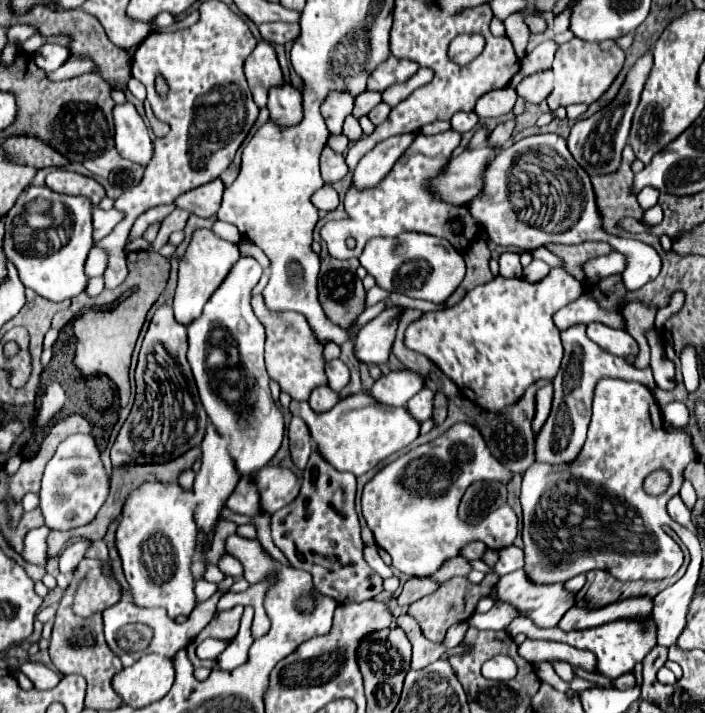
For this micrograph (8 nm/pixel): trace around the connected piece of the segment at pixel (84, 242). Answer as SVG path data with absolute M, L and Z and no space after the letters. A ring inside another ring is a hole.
M32 186L19 196L16 204L6 217L8 218L5 224L6 241L4 241L3 248L6 250L6 258L18 268L20 280L26 288L32 288L36 294L40 294L40 296L44 296L52 302L62 302L66 298L74 298L74 296L78 296L80 292L86 290L88 276L84 272L84 264L86 264L88 252L94 246L94 238L92 238L92 202L86 196L64 196L64 194L54 194L46 186L40 186L40 188ZM36 196L42 196L42 198L48 198L48 200L72 200L72 222L74 222L72 238L68 240L66 246L52 252L50 256L28 256L26 252L16 250L16 242L14 242L14 234L12 234L14 229L13 218L22 213L27 200L34 200Z

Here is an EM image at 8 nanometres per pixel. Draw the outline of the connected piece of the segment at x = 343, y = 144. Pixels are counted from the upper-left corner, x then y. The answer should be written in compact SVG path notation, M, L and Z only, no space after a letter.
M336 134L336 136L330 136L330 140L328 140L328 146L330 146L332 150L340 152L340 154L344 154L344 152L348 150L348 144L350 144L350 140L348 140L344 134Z

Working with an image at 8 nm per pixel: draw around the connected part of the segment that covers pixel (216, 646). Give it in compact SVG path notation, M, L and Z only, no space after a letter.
M207 638L197 646L196 654L200 659L216 659L231 641Z

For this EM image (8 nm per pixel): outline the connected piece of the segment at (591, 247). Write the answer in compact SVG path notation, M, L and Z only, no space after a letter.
M584 242L578 246L560 246L560 244L548 244L548 250L552 250L556 256L560 256L564 260L564 268L578 278L580 282L586 284L586 276L582 272L582 264L590 258L602 256L610 252L610 246L604 242Z

